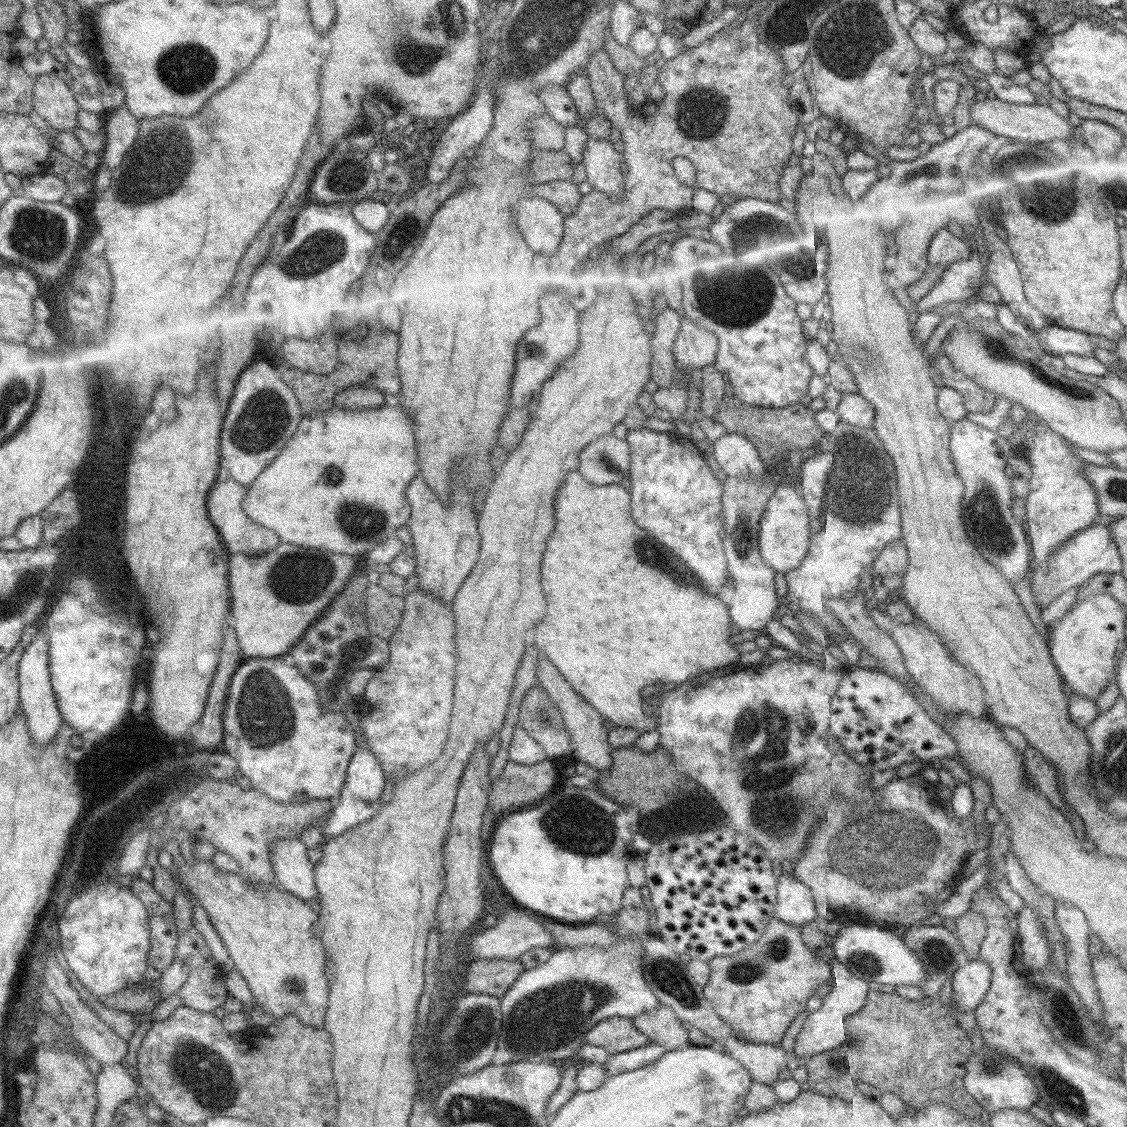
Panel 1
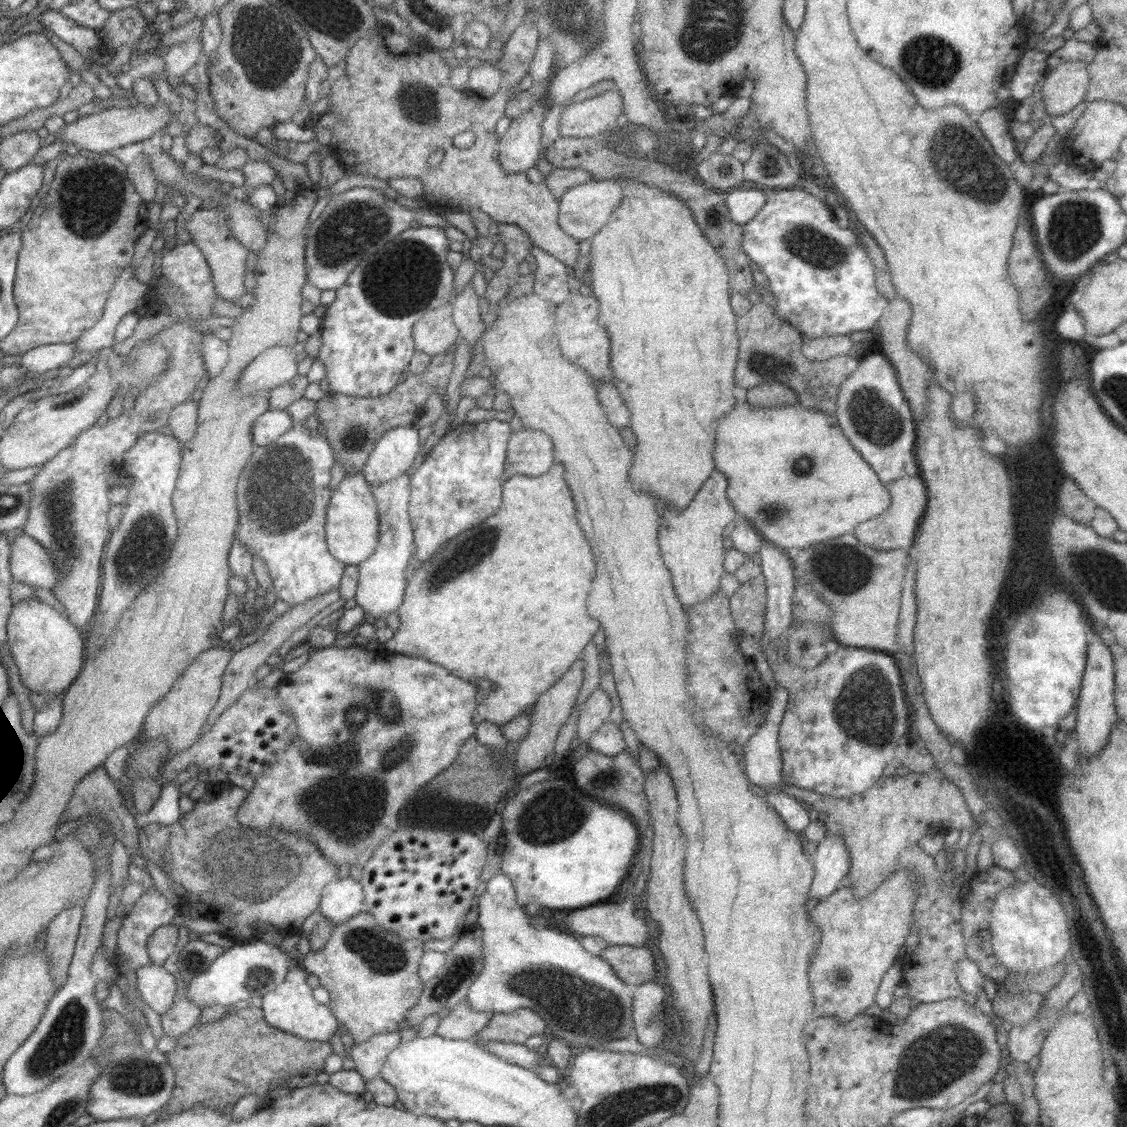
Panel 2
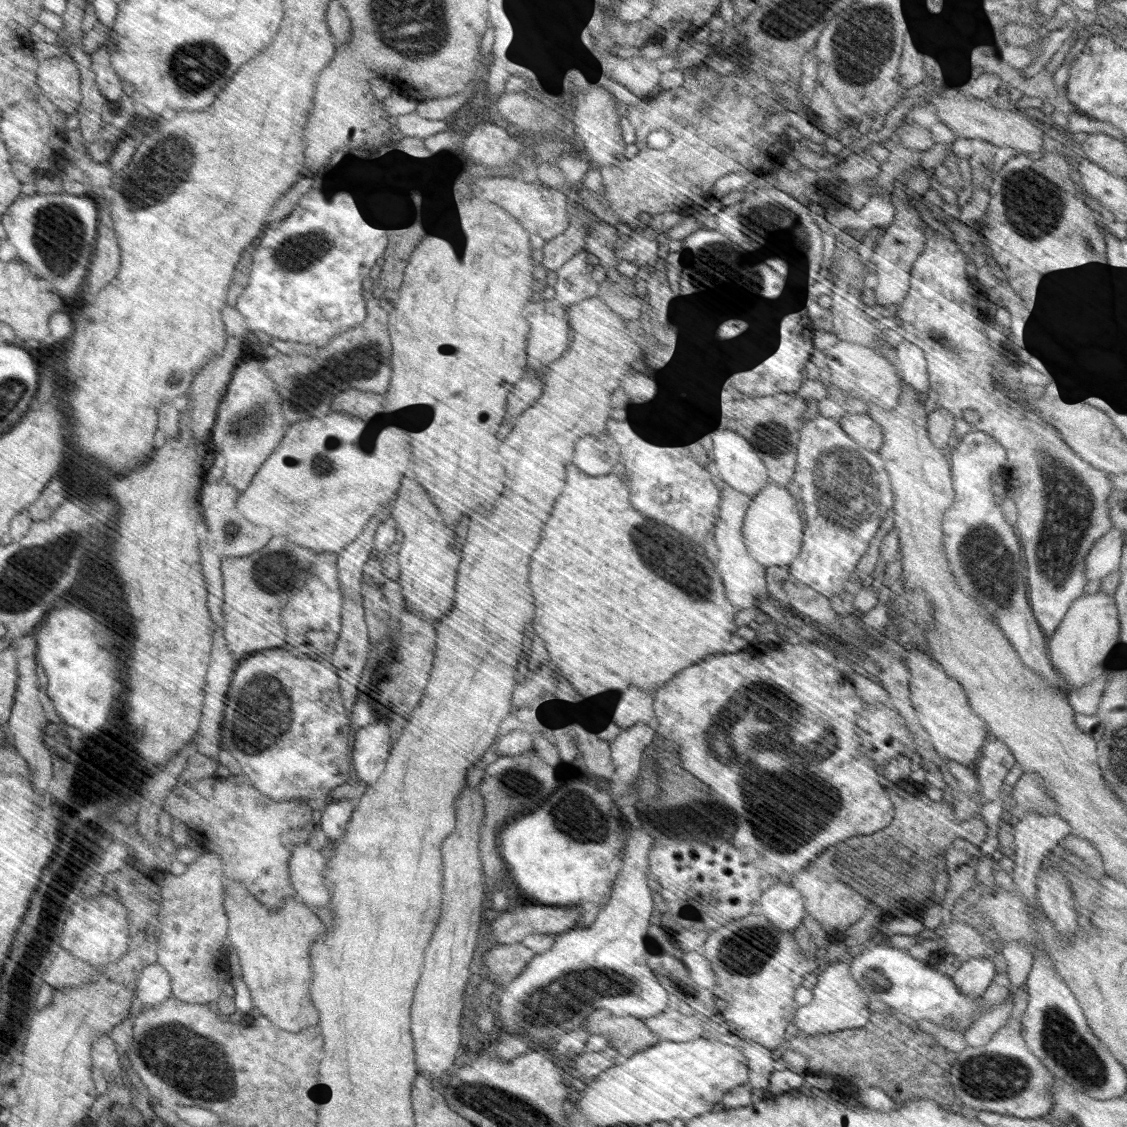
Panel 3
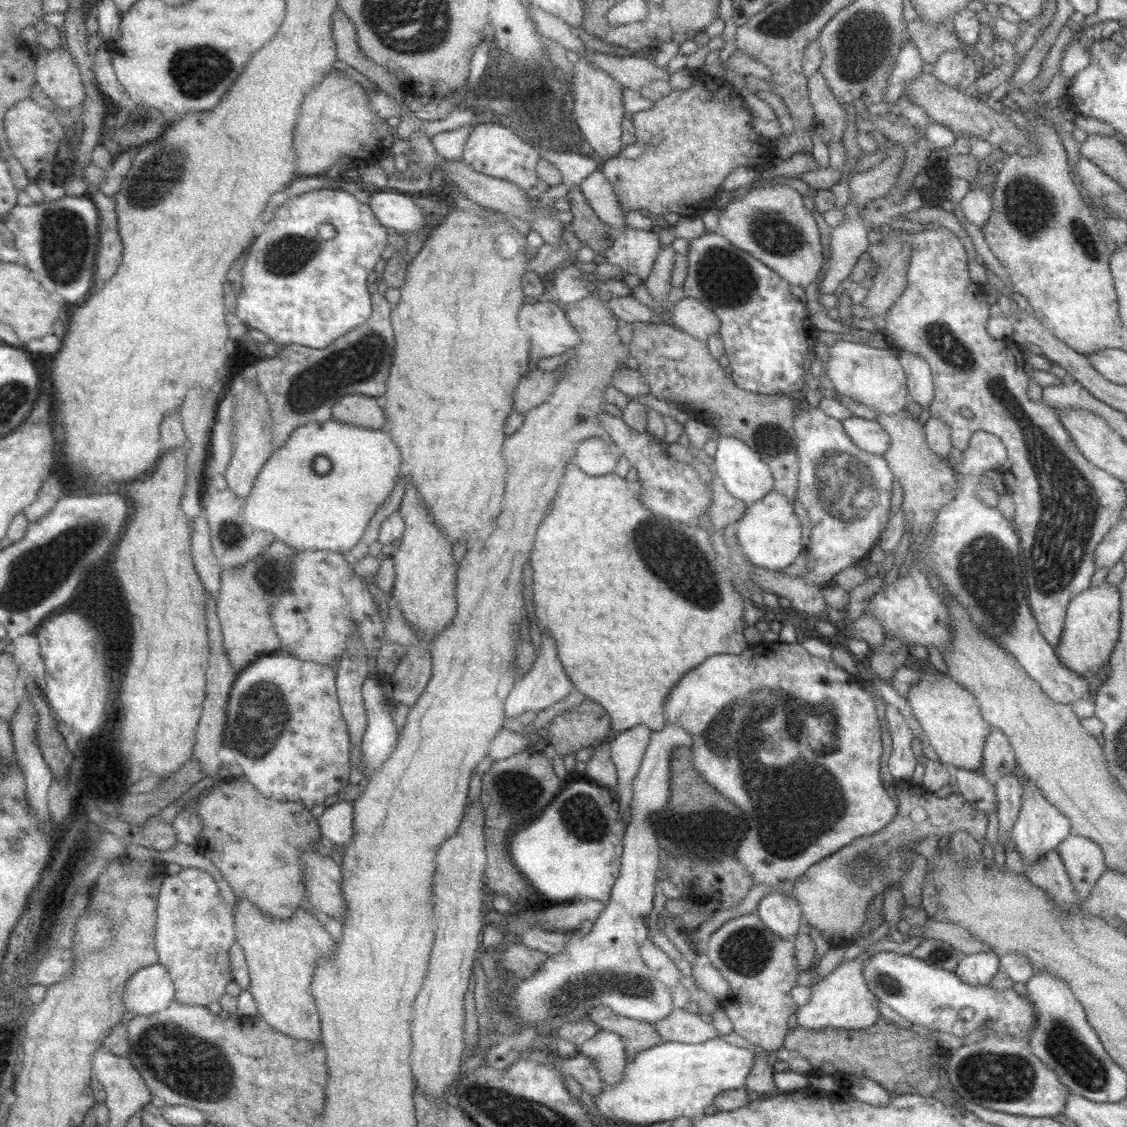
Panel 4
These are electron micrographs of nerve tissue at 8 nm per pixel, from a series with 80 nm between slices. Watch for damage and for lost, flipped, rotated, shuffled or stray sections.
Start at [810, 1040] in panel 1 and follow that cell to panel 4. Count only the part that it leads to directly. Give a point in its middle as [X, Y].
[840, 1000]

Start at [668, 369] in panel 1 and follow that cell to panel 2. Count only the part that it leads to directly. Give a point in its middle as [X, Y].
[466, 316]

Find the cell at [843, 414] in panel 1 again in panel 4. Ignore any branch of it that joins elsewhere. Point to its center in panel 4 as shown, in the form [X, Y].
[867, 434]

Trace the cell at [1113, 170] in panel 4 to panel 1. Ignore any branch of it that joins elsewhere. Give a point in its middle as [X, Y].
[1100, 138]

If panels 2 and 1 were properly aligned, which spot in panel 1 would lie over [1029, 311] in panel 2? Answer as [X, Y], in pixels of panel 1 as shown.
[90, 324]

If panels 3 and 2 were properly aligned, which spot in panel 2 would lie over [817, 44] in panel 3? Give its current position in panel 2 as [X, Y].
[309, 44]

